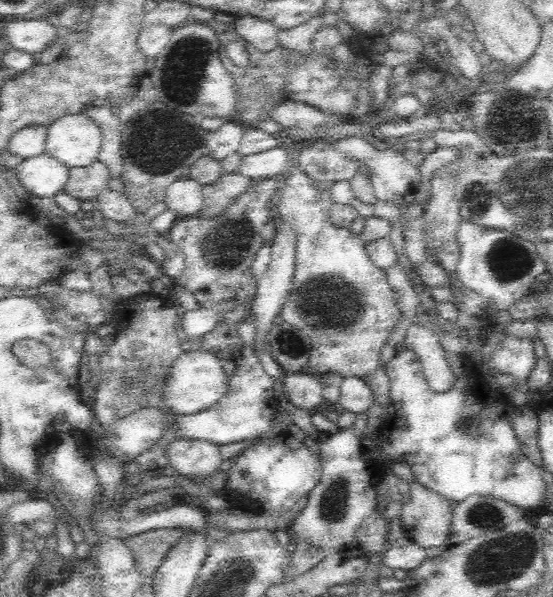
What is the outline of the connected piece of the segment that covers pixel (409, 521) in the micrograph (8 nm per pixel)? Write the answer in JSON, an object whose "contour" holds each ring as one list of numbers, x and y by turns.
{"contour":[[413,482,411,502,403,504,403,510,399,514,405,536,429,552,451,546,451,510,451,502]]}

